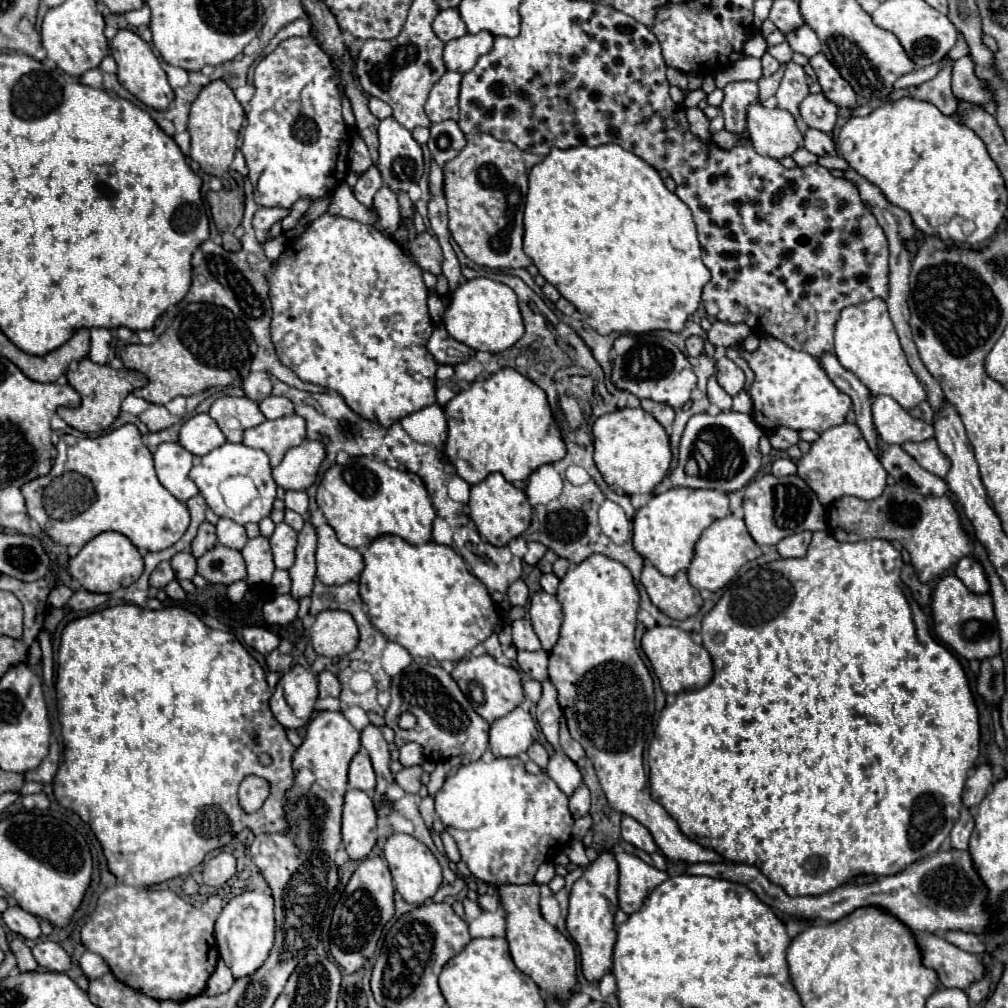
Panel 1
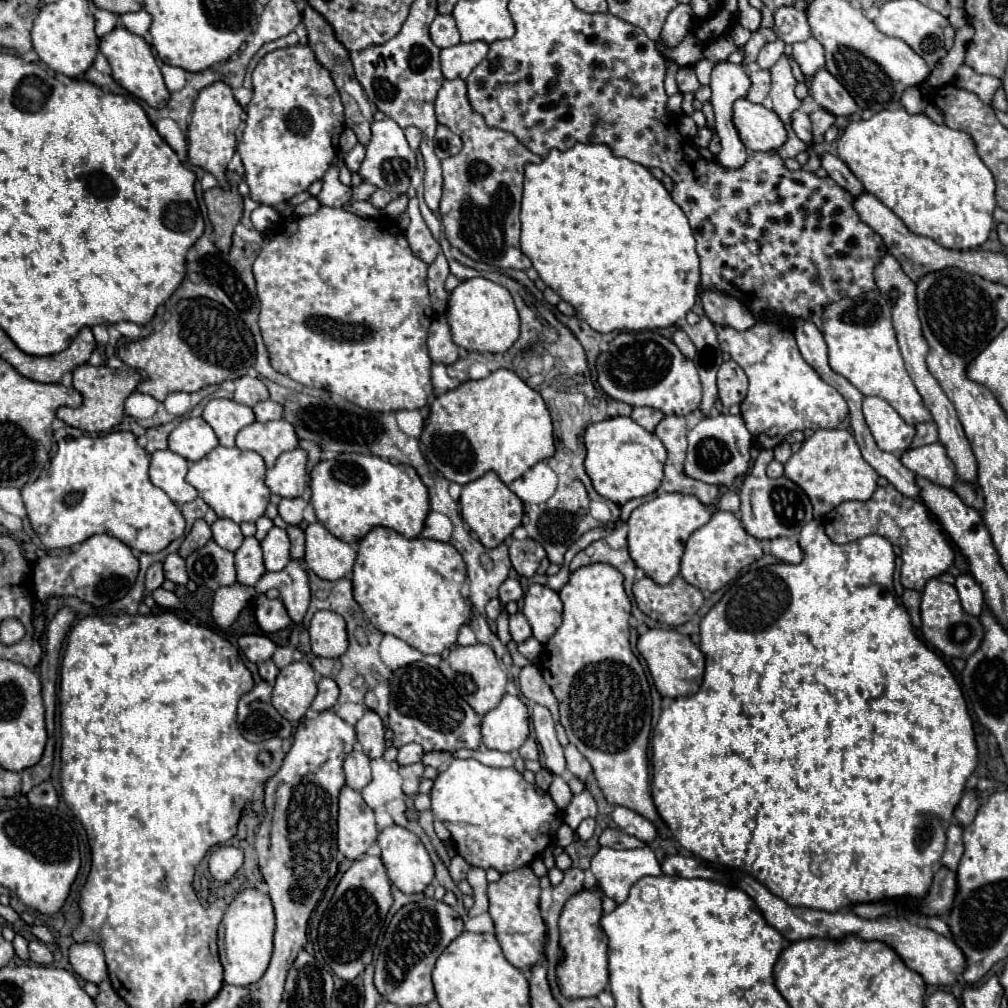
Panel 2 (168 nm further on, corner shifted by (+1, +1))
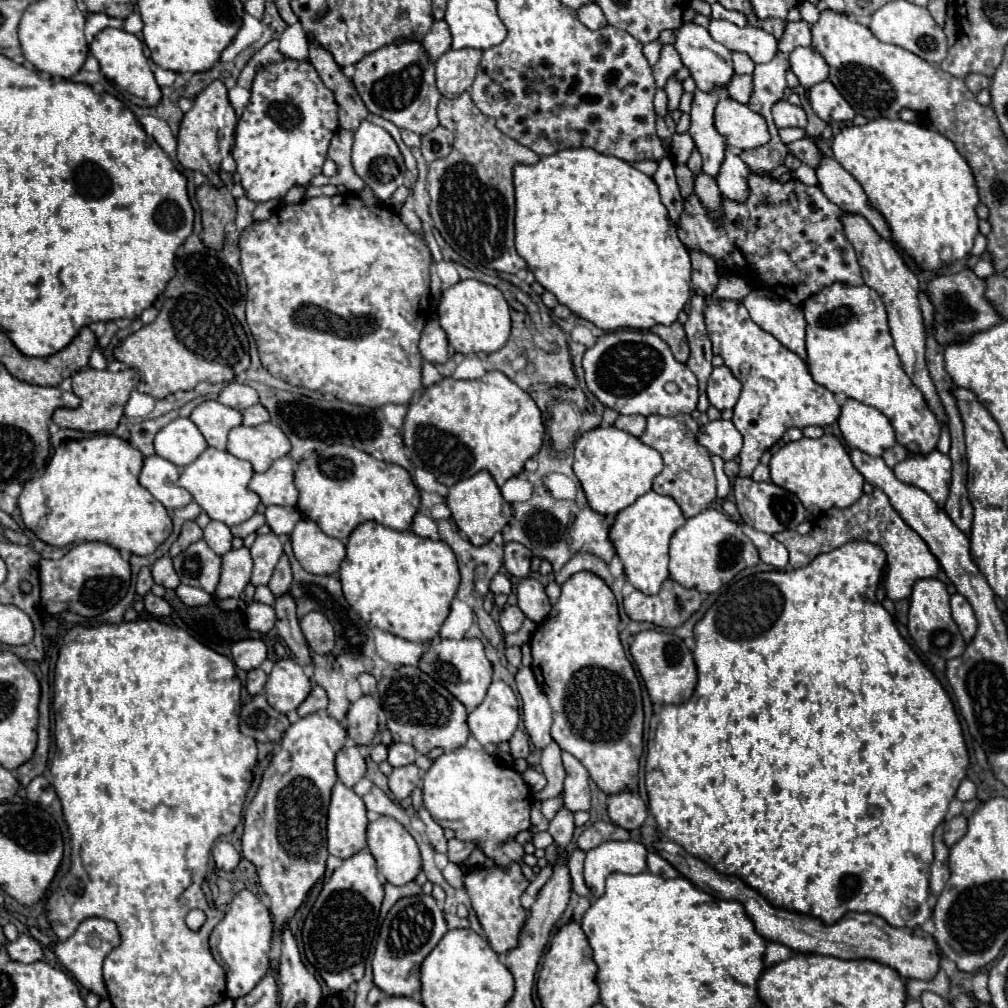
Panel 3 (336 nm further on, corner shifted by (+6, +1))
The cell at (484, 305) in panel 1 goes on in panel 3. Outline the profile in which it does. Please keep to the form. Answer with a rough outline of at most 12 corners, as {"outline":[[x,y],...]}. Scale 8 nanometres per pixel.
{"outline":[[466,279],[442,293],[456,353],[494,353],[510,337],[504,295]]}

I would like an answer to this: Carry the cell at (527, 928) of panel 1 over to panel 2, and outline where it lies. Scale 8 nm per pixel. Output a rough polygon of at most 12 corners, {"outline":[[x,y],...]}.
{"outline":[[531,867],[489,883],[489,915],[507,961],[525,973],[545,955]]}

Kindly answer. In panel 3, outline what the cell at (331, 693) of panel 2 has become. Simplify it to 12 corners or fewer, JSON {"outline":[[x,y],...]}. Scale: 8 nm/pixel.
{"outline":[[314,685],[296,709],[300,717],[328,707],[326,691]]}

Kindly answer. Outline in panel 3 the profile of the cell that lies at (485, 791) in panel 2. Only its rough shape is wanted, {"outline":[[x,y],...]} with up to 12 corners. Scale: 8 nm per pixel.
{"outline":[[490,749],[442,753],[424,807],[502,867],[530,827],[522,775]]}

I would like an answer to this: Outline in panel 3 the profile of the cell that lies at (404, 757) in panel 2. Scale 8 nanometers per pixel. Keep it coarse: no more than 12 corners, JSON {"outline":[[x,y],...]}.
{"outline":[[406,743],[388,747],[388,763],[404,767],[414,763],[416,749]]}

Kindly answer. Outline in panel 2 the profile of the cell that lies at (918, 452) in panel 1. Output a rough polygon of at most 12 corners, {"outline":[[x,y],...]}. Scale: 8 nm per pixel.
{"outline":[[941,443],[907,449],[901,461],[915,475],[953,487],[955,465]]}

